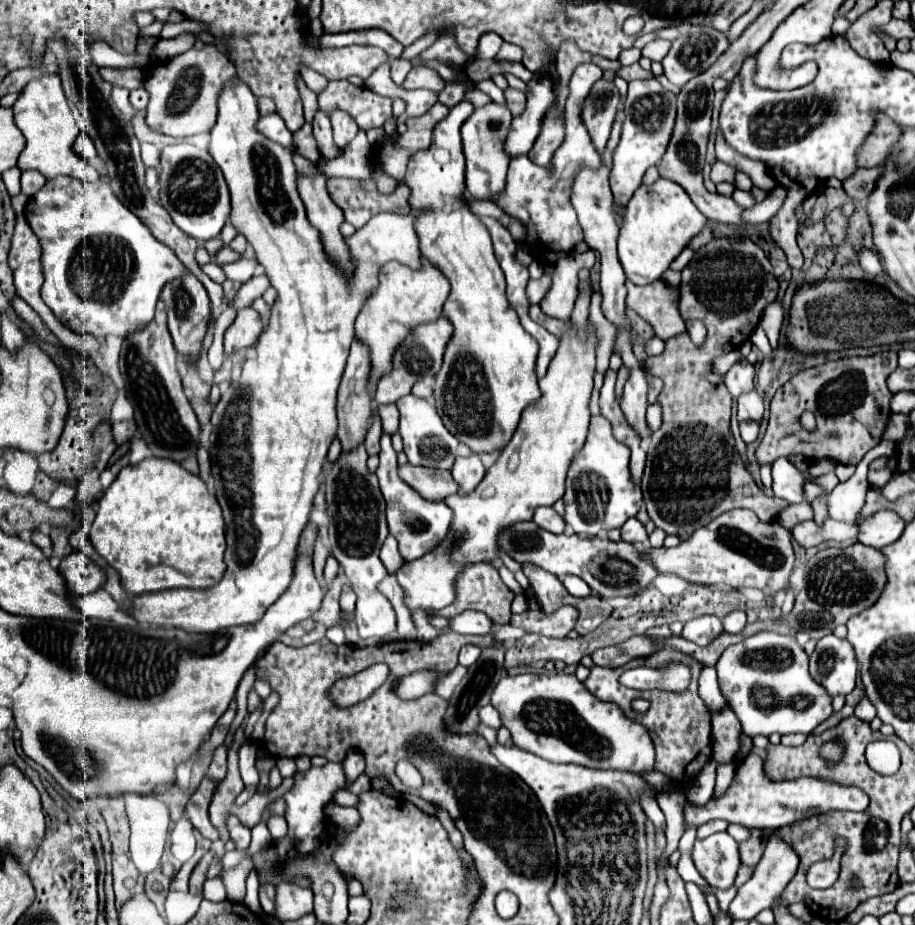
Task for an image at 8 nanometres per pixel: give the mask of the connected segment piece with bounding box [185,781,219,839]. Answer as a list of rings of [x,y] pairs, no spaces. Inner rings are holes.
[[[201,781],[199,787],[195,789],[195,793],[191,795],[187,807],[185,807],[185,813],[189,817],[189,821],[193,823],[193,827],[205,835],[207,839],[219,839],[219,831],[211,825],[209,821],[209,803],[211,803],[211,797],[213,797],[213,791],[215,791],[215,783],[213,781]]]

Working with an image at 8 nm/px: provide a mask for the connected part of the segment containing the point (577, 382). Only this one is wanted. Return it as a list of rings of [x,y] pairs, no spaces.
[[[571,317],[565,321],[567,321],[567,329],[559,339],[557,355],[553,357],[553,361],[547,369],[547,375],[539,381],[541,397],[523,411],[521,421],[509,441],[509,445],[503,449],[501,457],[497,459],[497,463],[487,471],[485,479],[475,489],[475,493],[465,495],[465,497],[461,497],[461,495],[445,497],[445,505],[451,507],[451,511],[453,511],[453,521],[451,521],[447,537],[433,551],[425,553],[423,557],[419,557],[411,563],[403,563],[403,567],[397,571],[397,581],[403,589],[405,607],[409,611],[419,609],[429,615],[431,611],[439,611],[439,609],[451,605],[457,597],[455,583],[457,583],[459,573],[463,573],[463,569],[467,565],[493,563],[497,559],[497,553],[499,553],[497,535],[501,535],[503,529],[507,529],[509,525],[515,525],[517,521],[531,521],[533,509],[537,509],[541,505],[553,505],[557,499],[563,497],[565,473],[569,471],[569,465],[573,463],[575,453],[579,453],[581,445],[585,445],[585,437],[587,437],[587,425],[589,425],[589,417],[591,417],[589,399],[591,399],[591,391],[593,391],[595,351],[597,351],[597,331],[595,331],[595,325],[591,323],[591,319],[587,319],[585,327],[583,327],[587,333],[585,341],[579,339],[579,325]]]

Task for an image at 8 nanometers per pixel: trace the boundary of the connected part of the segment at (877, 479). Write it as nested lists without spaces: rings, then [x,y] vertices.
[[[877,469],[877,471],[869,471],[867,481],[873,487],[883,487],[887,481],[891,479],[891,471],[889,469]]]

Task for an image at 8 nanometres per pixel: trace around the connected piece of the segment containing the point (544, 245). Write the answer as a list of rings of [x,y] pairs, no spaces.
[[[581,63],[573,71],[571,83],[569,83],[569,99],[565,109],[565,141],[557,149],[553,163],[549,167],[535,165],[527,155],[519,155],[511,159],[509,163],[509,175],[507,175],[507,187],[503,193],[493,197],[493,201],[511,217],[517,217],[527,227],[527,245],[531,253],[541,259],[543,263],[555,263],[565,251],[571,251],[577,241],[583,241],[583,231],[577,223],[575,209],[569,201],[571,185],[577,175],[577,171],[585,165],[597,167],[599,155],[589,139],[587,129],[583,127],[579,119],[579,105],[589,95],[591,85],[603,75],[603,71],[595,63]]]

